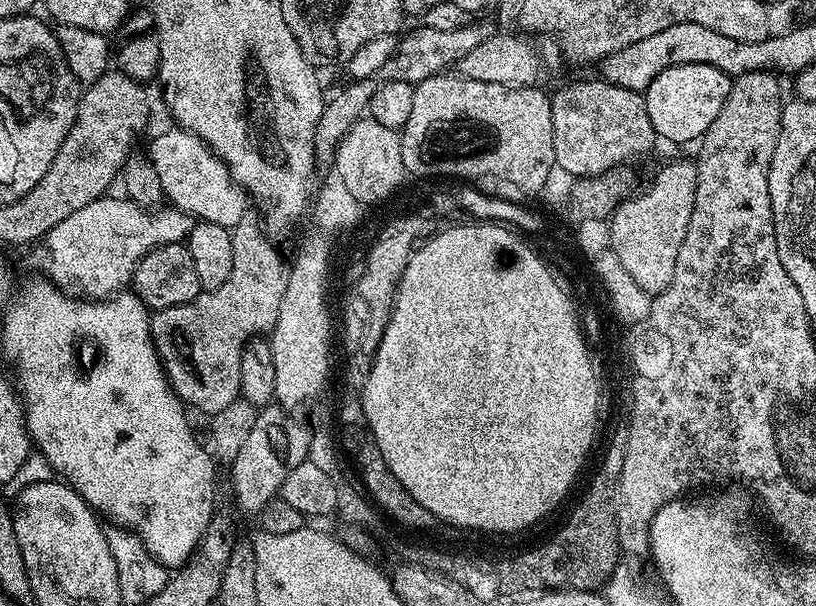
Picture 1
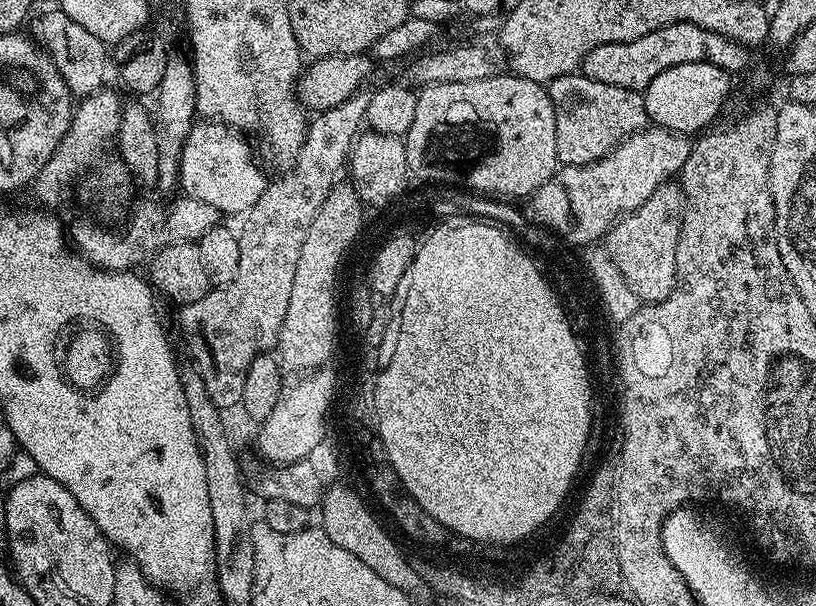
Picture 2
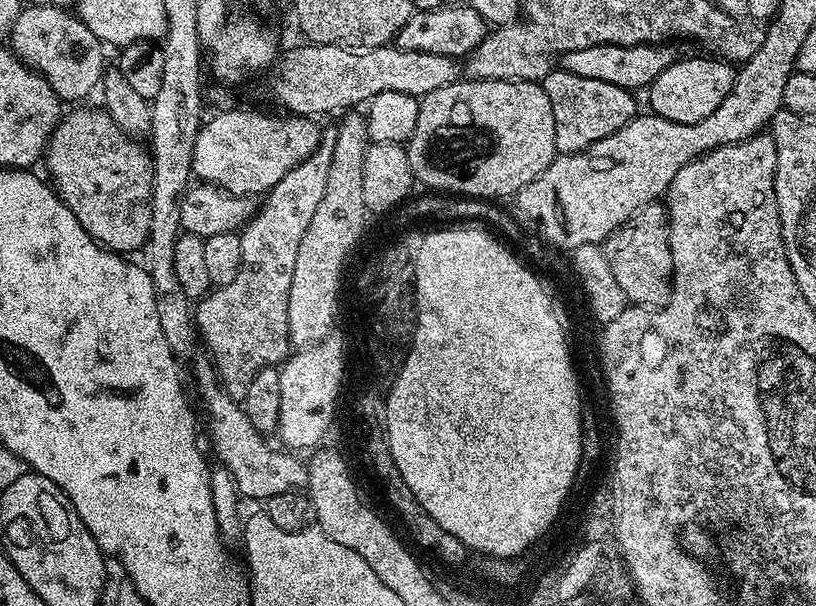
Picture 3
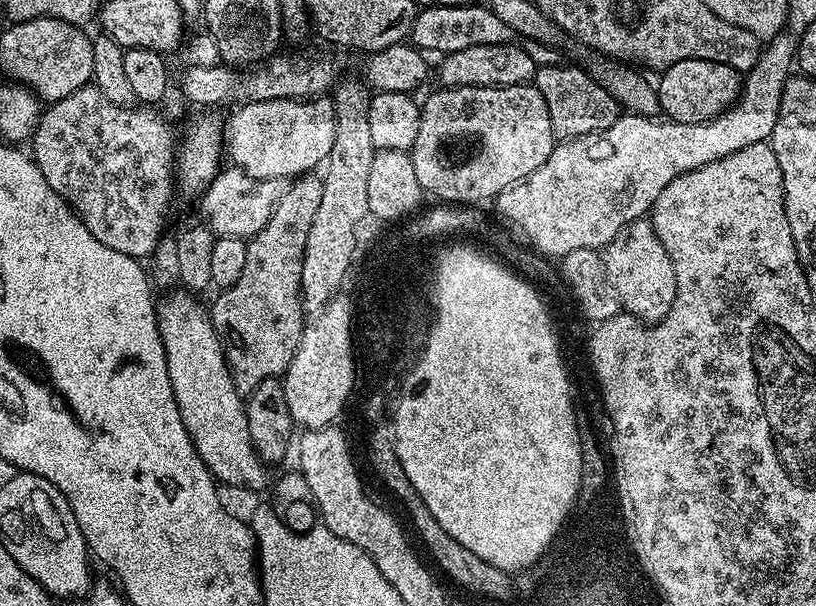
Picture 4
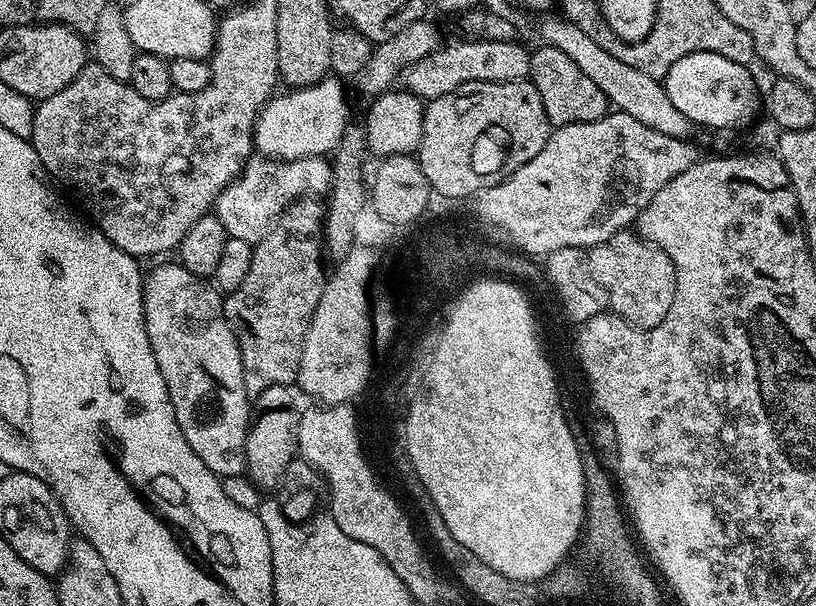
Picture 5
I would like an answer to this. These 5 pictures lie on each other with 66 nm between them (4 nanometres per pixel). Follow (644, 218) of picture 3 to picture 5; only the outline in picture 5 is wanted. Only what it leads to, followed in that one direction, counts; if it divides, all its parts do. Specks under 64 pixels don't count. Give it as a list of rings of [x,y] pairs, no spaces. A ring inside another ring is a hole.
[[[632,230],[615,232],[606,242],[596,244],[587,249],[588,270],[593,278],[600,283],[611,311],[622,317],[625,322],[636,328],[653,328],[666,318],[670,310],[670,302],[674,302],[674,290],[676,289],[676,275],[674,274],[674,262],[658,246],[654,246],[649,240],[644,240]]]

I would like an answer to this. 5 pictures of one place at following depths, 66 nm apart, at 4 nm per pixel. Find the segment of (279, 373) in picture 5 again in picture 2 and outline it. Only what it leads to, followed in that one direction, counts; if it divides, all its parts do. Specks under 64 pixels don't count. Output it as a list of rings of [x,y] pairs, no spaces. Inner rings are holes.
[[[361,90],[346,102],[325,112],[317,112],[308,121],[308,132],[304,145],[292,167],[278,180],[269,183],[262,198],[254,202],[249,212],[243,213],[244,225],[238,228],[238,274],[234,282],[213,287],[198,302],[190,305],[192,312],[192,364],[199,372],[209,397],[217,408],[227,410],[236,408],[242,398],[242,386],[246,382],[246,370],[256,356],[271,353],[280,340],[282,322],[286,318],[286,305],[290,302],[290,290],[294,286],[294,270],[298,267],[298,254],[302,254],[302,242],[310,222],[318,214],[329,192],[336,187],[340,168],[345,167],[346,157],[351,153],[358,133],[365,123],[364,115],[368,105],[369,93]]]

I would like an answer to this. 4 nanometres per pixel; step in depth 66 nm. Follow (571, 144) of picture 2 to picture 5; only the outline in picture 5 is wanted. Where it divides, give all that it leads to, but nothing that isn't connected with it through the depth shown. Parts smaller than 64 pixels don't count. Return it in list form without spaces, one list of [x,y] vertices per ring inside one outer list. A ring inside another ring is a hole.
[[[544,44],[532,56],[532,73],[530,73],[532,85],[538,90],[538,98],[542,98],[542,106],[546,110],[546,118],[552,128],[570,126],[576,122],[594,122],[598,118],[607,116],[610,105],[606,94],[578,70],[574,58],[562,54],[554,46]]]

